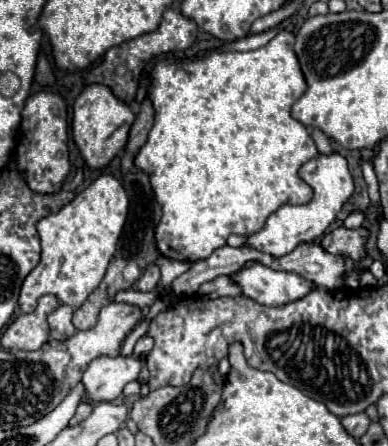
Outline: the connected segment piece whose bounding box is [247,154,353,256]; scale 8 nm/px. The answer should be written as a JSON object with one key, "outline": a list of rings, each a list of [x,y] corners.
{"outline":[[[319,154],[317,158],[305,162],[299,170],[299,176],[313,186],[313,200],[309,204],[301,204],[301,206],[291,206],[285,204],[281,206],[275,214],[269,216],[265,228],[261,228],[259,232],[249,236],[249,246],[263,250],[271,256],[285,256],[289,254],[297,244],[301,242],[313,242],[317,238],[321,238],[325,234],[325,230],[329,228],[329,224],[335,220],[337,212],[343,208],[343,204],[349,200],[349,196],[353,194],[353,180],[351,174],[347,170],[347,162],[343,156],[339,154]]]}

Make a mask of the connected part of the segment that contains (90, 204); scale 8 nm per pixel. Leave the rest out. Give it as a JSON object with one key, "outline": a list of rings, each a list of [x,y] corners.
{"outline":[[[101,174],[87,190],[77,194],[73,202],[63,206],[59,212],[41,218],[37,222],[37,232],[41,238],[41,260],[23,280],[19,308],[23,312],[33,312],[37,300],[45,294],[53,294],[63,304],[79,308],[103,280],[115,254],[127,212],[129,198],[121,182],[109,174]]]}

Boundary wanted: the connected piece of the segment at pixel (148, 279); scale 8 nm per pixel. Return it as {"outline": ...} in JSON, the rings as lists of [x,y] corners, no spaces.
{"outline":[[[149,264],[149,266],[145,268],[145,272],[143,272],[143,276],[137,280],[137,288],[139,288],[141,292],[149,292],[149,290],[153,290],[153,288],[157,286],[159,278],[161,278],[159,266],[157,266],[157,264]]]}

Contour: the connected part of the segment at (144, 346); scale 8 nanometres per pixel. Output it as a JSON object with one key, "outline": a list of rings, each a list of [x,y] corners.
{"outline":[[[143,336],[143,338],[141,338],[137,344],[135,344],[135,350],[133,350],[133,354],[135,354],[135,358],[139,358],[139,360],[145,360],[145,358],[149,356],[151,348],[153,348],[153,340],[151,340],[149,336]]]}

